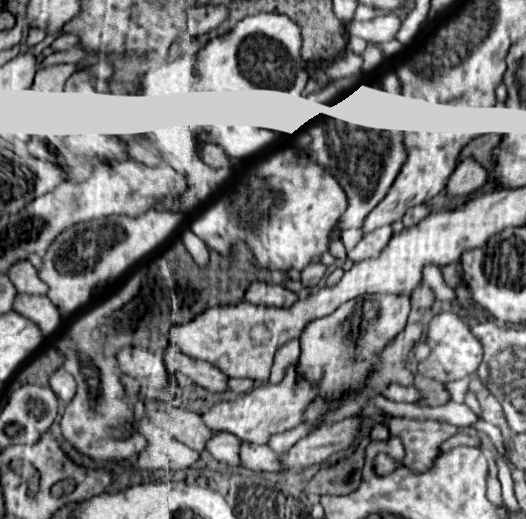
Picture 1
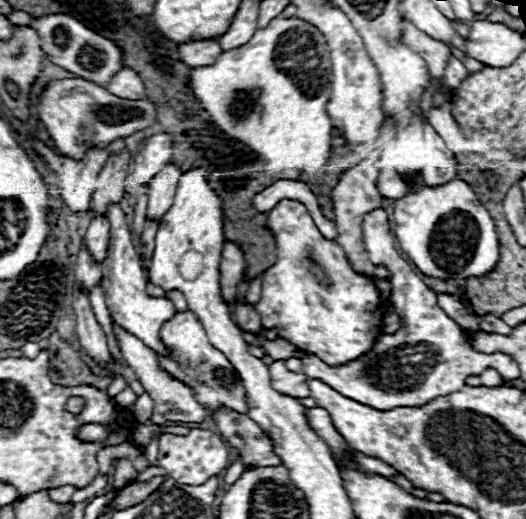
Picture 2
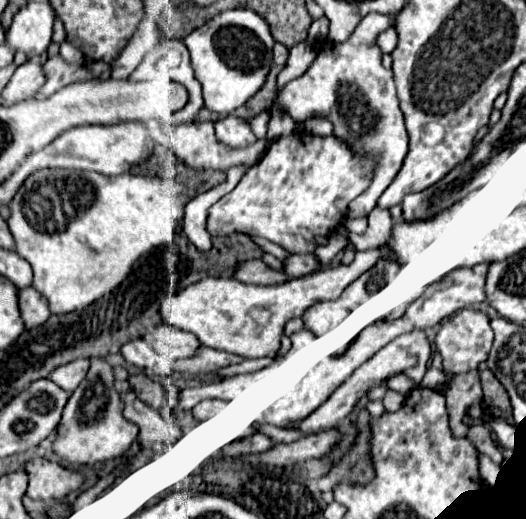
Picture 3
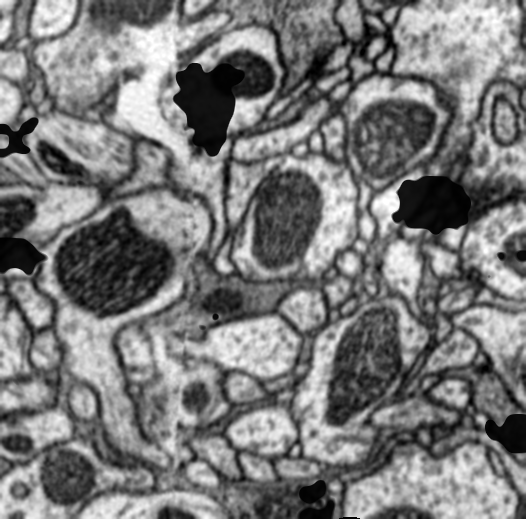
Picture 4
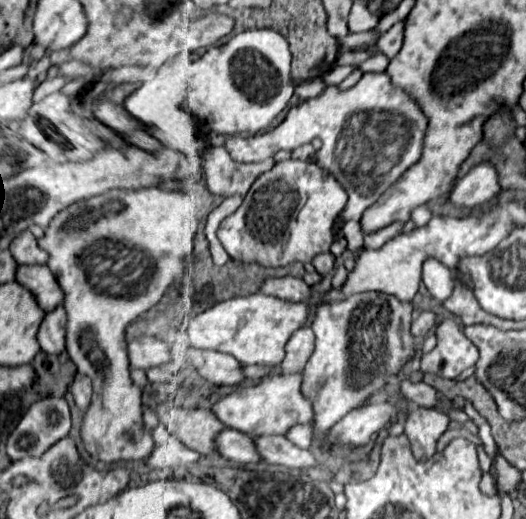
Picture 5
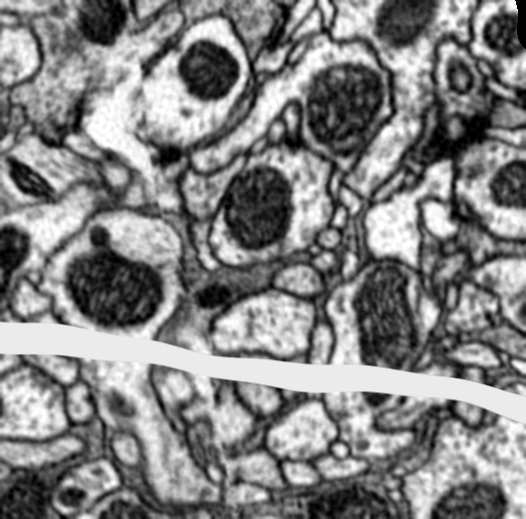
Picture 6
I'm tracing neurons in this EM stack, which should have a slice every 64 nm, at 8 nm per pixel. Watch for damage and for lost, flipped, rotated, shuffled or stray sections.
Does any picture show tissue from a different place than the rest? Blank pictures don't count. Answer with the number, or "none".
none

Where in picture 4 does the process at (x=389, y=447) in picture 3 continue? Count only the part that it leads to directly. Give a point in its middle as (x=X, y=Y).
(x=430, y=517)

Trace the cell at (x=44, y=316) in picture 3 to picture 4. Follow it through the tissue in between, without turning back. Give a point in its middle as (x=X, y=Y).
(x=46, y=356)

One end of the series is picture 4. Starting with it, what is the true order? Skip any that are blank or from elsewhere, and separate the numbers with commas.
4, 6, 5, 1, 2, 3

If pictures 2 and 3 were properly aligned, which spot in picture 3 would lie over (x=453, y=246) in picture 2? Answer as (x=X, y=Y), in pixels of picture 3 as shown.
(x=246, y=54)

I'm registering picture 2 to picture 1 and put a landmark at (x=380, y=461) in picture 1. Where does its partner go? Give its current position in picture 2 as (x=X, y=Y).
(x=79, y=402)

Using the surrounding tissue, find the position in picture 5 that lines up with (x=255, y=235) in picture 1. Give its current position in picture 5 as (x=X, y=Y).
(x=268, y=234)

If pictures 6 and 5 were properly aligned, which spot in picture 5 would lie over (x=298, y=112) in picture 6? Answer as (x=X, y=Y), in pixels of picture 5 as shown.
(x=328, y=143)

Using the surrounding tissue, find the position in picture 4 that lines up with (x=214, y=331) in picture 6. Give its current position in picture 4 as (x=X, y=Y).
(x=194, y=336)

